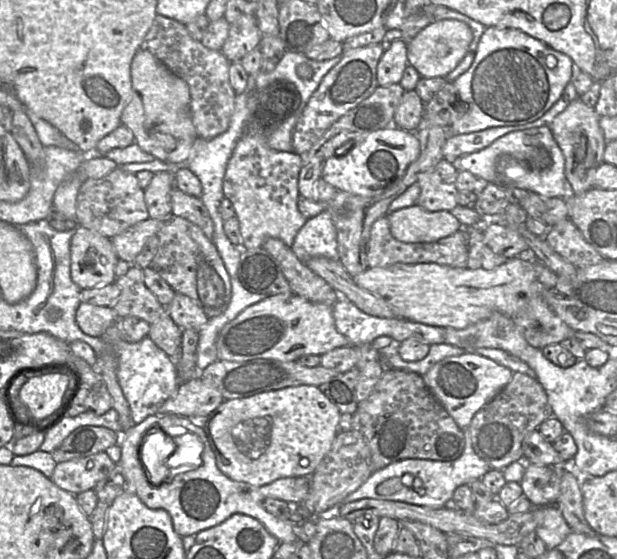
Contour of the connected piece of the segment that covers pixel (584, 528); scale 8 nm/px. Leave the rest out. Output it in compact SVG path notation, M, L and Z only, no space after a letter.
M572 462L564 463L562 466L550 466L550 467L561 467L563 469L561 473L561 482L560 482L560 494L554 505L557 506L558 509L562 512L563 517L567 521L568 525L572 529L573 532L582 533L582 534L596 534L597 532L593 531L592 528L588 525L585 516L584 516L584 508L583 508L583 494L581 492L581 486L575 475L571 472L571 464Z

